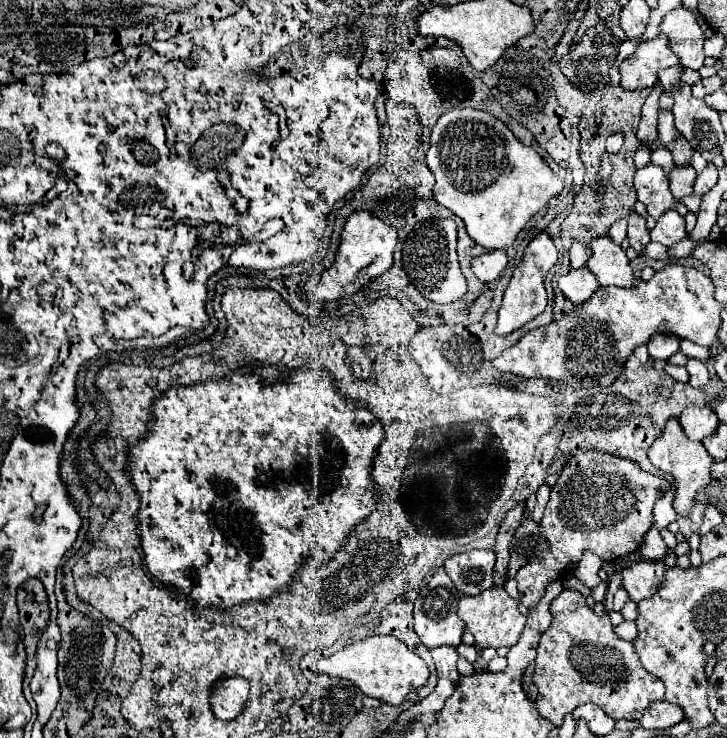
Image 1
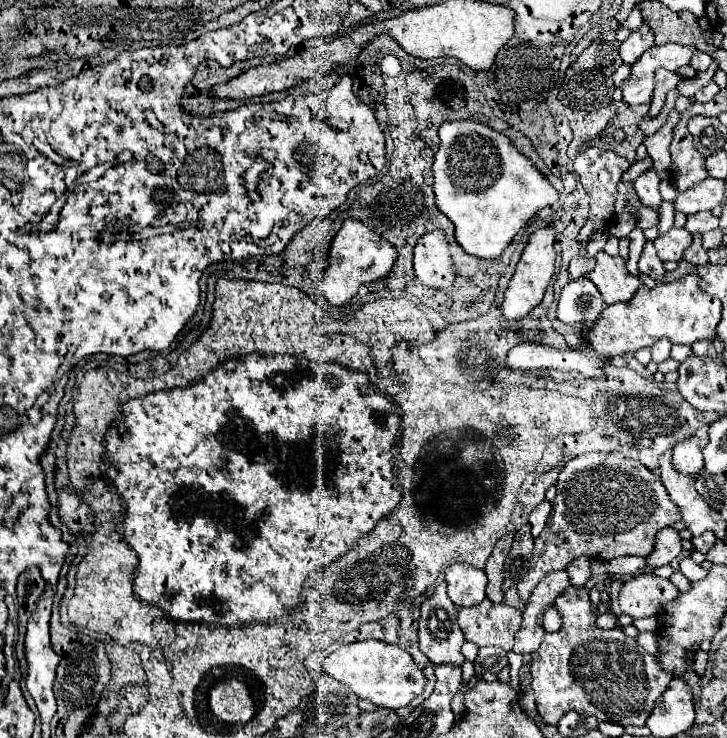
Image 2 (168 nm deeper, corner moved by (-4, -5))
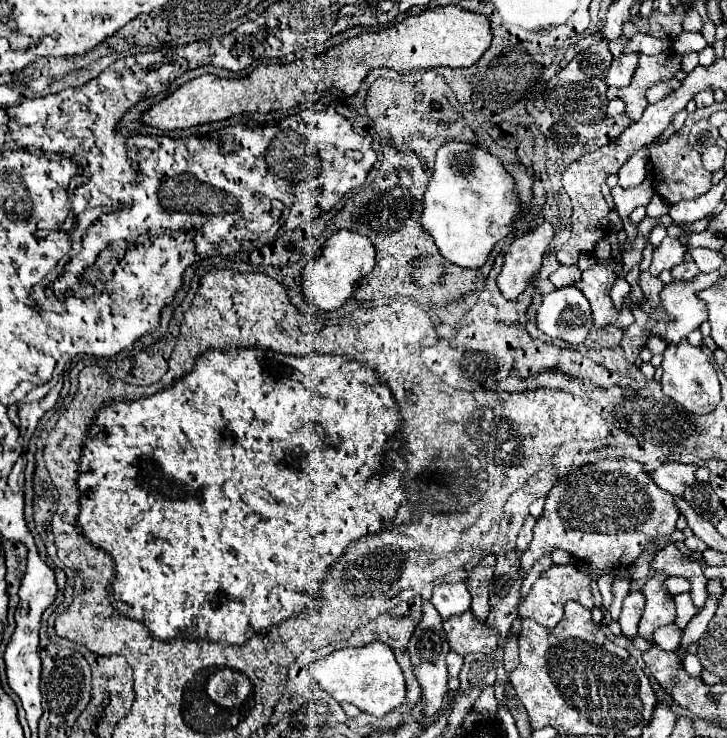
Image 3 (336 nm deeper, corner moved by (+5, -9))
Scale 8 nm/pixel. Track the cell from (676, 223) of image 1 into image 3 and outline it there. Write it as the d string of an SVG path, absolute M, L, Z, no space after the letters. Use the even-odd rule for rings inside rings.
M666 237L658 249L654 249L652 265L650 265L650 275L658 277L662 271L672 269L682 263L686 253L686 247L676 239L676 237Z

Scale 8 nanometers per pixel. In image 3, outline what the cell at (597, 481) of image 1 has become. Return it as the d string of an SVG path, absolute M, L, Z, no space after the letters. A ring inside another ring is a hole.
M604 459L574 469L562 477L548 493L544 513L536 521L534 539L520 555L522 571L528 573L540 555L554 547L608 571L630 567L646 551L652 539L660 541L660 551L670 545L670 533L676 529L674 497L652 481L652 477L634 459Z

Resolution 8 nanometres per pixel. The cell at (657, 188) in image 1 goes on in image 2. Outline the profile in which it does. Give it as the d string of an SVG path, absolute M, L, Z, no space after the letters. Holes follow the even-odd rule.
M653 169L645 171L643 175L639 175L635 179L635 191L637 191L639 199L643 201L643 205L647 205L647 207L651 207L655 211L659 211L659 207L663 203L661 193L659 193L659 183L661 183L661 179Z

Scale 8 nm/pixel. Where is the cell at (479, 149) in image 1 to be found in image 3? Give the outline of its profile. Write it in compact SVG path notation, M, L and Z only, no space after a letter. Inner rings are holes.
M448 141L438 149L420 223L434 239L444 259L458 267L482 267L494 245L512 231L518 209L520 203L514 191L514 179L500 159L486 149L458 141Z

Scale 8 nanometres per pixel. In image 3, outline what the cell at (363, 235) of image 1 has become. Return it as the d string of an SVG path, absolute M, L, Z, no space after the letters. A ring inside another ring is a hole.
M342 229L334 233L322 249L322 257L314 259L302 271L302 293L320 311L336 311L358 287L358 281L374 269L374 245L368 237Z

